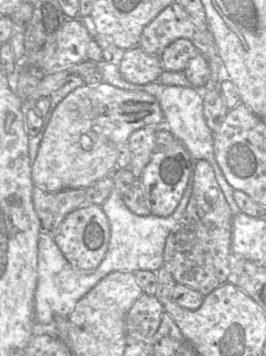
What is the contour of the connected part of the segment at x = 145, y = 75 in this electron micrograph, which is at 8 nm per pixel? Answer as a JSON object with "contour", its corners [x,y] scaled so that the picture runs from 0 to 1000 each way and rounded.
{"contour":[[[504,129],[466,146],[447,197],[474,228],[545,239],[594,228],[617,191],[602,157],[556,152],[530,132]]]}

